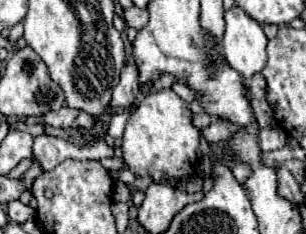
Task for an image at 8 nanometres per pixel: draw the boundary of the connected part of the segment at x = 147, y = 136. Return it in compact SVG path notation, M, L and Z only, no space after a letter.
M171 88L163 92L151 90L131 114L123 134L123 158L135 176L151 176L153 182L161 182L167 174L173 182L195 176L197 172L197 146L199 130L191 124L191 110Z

